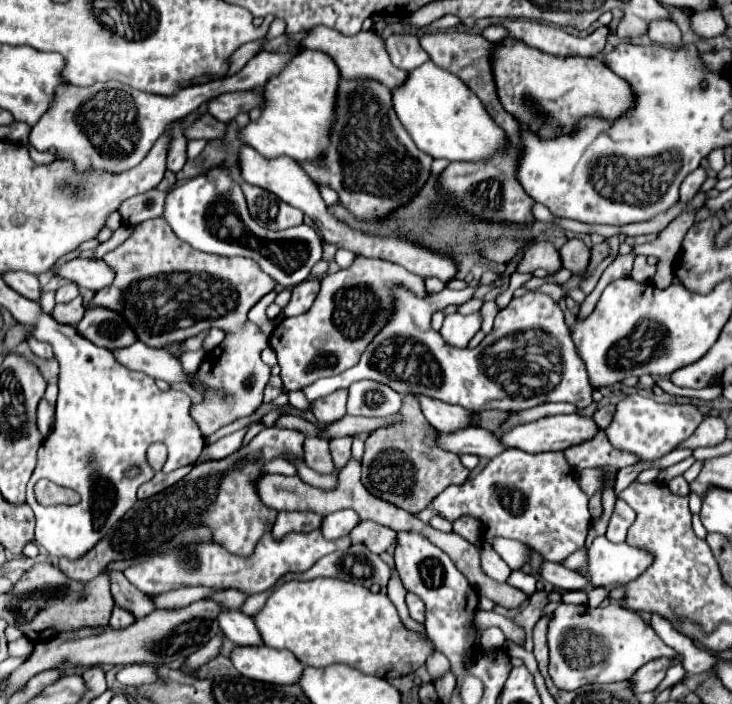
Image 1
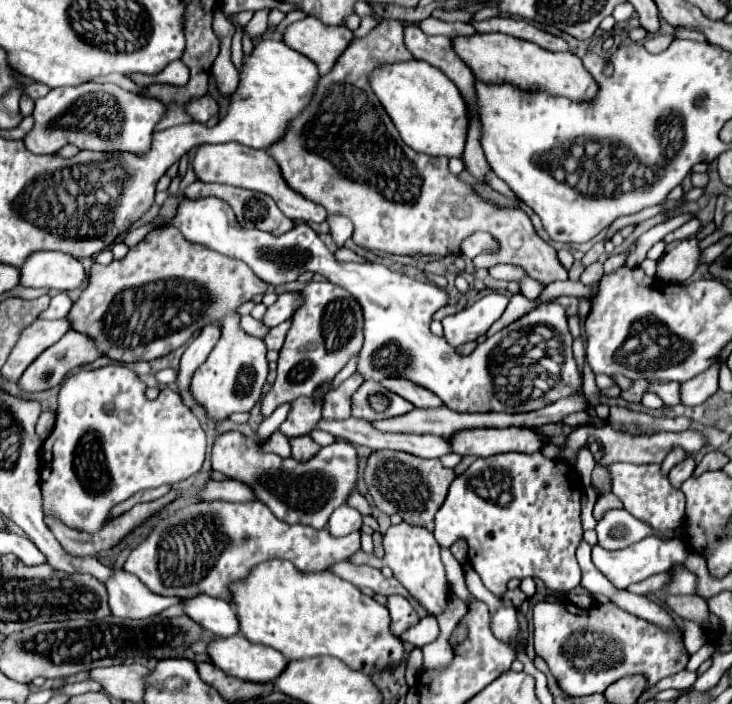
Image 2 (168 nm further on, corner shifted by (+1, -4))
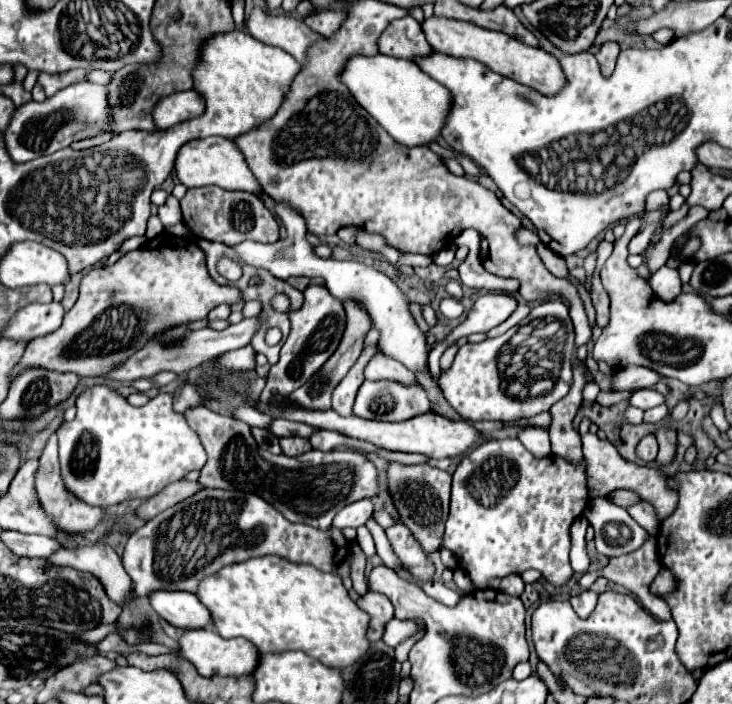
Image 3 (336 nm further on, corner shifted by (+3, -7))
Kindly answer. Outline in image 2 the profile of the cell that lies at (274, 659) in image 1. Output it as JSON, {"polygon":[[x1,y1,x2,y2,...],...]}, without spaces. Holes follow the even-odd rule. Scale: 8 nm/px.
{"polygon":[[242,635,214,637,206,651,218,669,254,683,274,681,288,663,276,649,250,643]]}

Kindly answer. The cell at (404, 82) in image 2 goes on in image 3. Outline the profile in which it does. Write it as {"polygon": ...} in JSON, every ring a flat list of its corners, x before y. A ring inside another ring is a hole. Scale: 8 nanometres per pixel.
{"polygon":[[384,54,376,56,354,56,342,74,344,84,356,96,360,106,364,106,376,122,402,146,426,146,436,142,446,126,452,108,450,90,432,80,426,72,418,68,416,62,390,58]]}

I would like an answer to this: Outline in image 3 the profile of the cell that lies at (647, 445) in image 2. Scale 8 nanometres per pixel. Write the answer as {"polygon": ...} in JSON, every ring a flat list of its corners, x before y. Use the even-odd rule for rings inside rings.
{"polygon":[[654,434,644,436,644,438,638,442,638,446,636,446,636,456,642,458,642,460,648,464,648,462,654,462,654,460,656,460,656,454,658,454,656,436,654,436]]}

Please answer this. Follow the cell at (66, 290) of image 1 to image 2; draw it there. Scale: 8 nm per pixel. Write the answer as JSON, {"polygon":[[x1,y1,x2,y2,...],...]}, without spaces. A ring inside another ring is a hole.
{"polygon":[[58,293,56,297,52,297,48,309,44,309,38,319,62,319,68,315,70,307,72,307,70,297,66,293]]}

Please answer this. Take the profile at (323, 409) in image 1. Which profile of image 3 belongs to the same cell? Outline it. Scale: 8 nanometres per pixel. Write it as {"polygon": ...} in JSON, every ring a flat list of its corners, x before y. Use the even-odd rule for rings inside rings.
{"polygon":[[376,344,370,348,364,348,356,364,350,368,350,372,344,376,344,380,334,388,332,394,332,410,338,412,340,416,350,416,352,414,352,404,356,398,356,392,360,384,364,382,364,368,370,362,370,358,376,354]]}

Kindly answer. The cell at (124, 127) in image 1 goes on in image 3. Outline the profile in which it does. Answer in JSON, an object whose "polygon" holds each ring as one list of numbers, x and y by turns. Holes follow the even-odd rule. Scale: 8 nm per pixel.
{"polygon":[[78,82,56,92,44,102,32,100,16,108,12,116,12,124,8,126,8,132,4,132,4,140,12,160,28,162,52,154,60,148,66,148,76,140,84,140,108,132,114,134,112,128,114,128,114,114,112,114,112,106,108,104,108,86]]}

